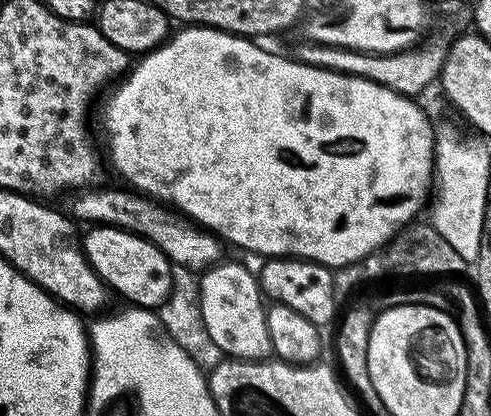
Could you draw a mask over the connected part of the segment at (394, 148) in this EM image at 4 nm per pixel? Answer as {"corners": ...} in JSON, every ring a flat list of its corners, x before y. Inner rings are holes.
{"corners":[[183,26,180,32,168,35,167,39,152,52,146,53,139,65,132,67,126,73,125,78,120,79,114,85,115,93,107,100,107,105,103,108,103,132,107,135,107,152,111,155,111,164,115,167,115,172,120,176,122,183,128,189,134,190,140,196,149,196,152,200,159,201,164,206,170,206,174,211,184,215,188,220,212,231,219,237,220,241,236,244,239,248,244,248,247,252,260,252,263,258,302,258,314,260,316,264,326,264,332,270,346,268,348,264,368,256,376,248,383,247,392,236,402,232,408,224,416,219,419,211,424,211,425,205,429,200,429,193,433,188,433,169,435,166,435,130,433,120,430,120,421,109,418,108,416,101,410,96,403,96,399,92,389,90,372,80,366,80,360,76,350,76,344,72,334,72,328,68,314,68,308,64,300,64,298,59,291,58,286,60,283,56,278,56,275,52,266,52,263,48,258,48,254,39,236,34,231,30,223,28,212,28,210,26]]}

